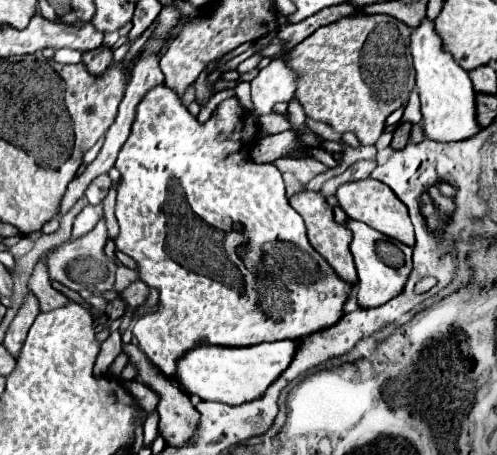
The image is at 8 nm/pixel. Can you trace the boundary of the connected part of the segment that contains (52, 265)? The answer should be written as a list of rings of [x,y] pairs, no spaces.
[[[100,220],[96,224],[94,230],[90,230],[86,236],[76,238],[76,240],[68,240],[64,244],[60,244],[58,248],[54,248],[48,256],[46,256],[46,266],[48,266],[48,276],[52,282],[60,282],[70,290],[84,290],[90,288],[104,292],[114,288],[114,276],[116,276],[116,264],[104,254],[104,244],[106,244],[108,236],[106,236],[106,220]]]

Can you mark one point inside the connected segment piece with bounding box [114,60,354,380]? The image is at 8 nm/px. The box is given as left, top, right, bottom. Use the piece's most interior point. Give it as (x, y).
(213, 231)

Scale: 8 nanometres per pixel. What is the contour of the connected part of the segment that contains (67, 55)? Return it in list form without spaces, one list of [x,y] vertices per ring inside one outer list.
[[[56,50],[54,60],[60,62],[60,64],[80,64],[80,62],[82,62],[82,52],[74,52],[74,50]]]

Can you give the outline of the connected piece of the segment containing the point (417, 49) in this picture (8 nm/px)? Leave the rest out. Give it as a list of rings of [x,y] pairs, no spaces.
[[[424,18],[412,32],[410,52],[416,70],[416,88],[422,102],[424,136],[434,142],[460,142],[476,136],[480,126],[476,120],[476,94],[470,76],[450,60],[448,52],[442,52],[442,40],[438,40],[432,20]]]

